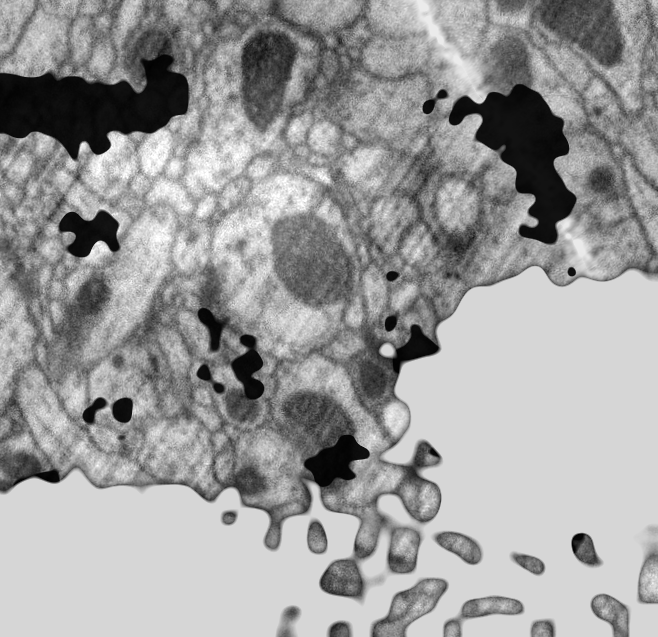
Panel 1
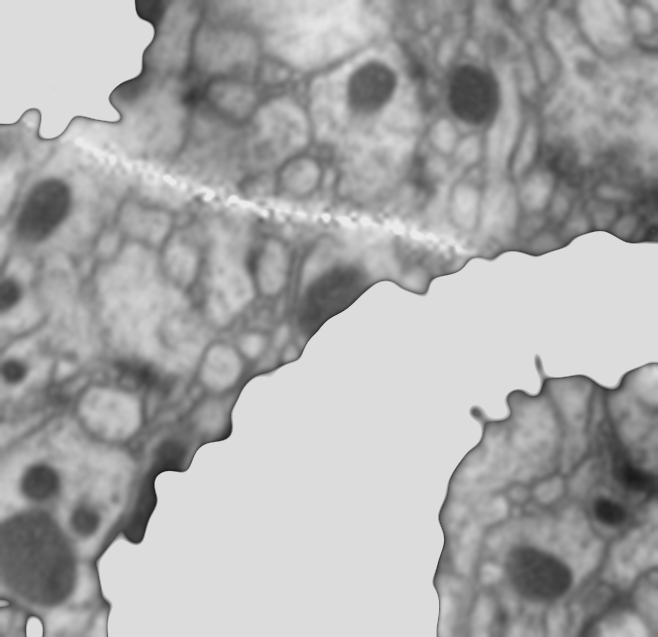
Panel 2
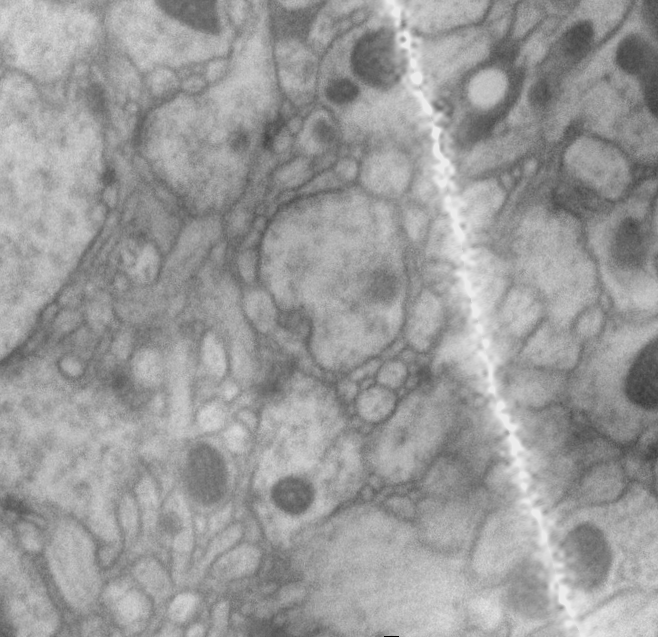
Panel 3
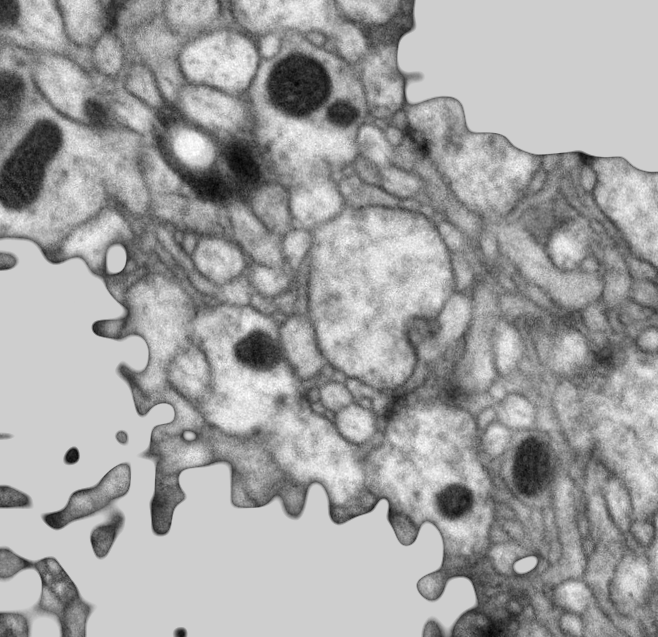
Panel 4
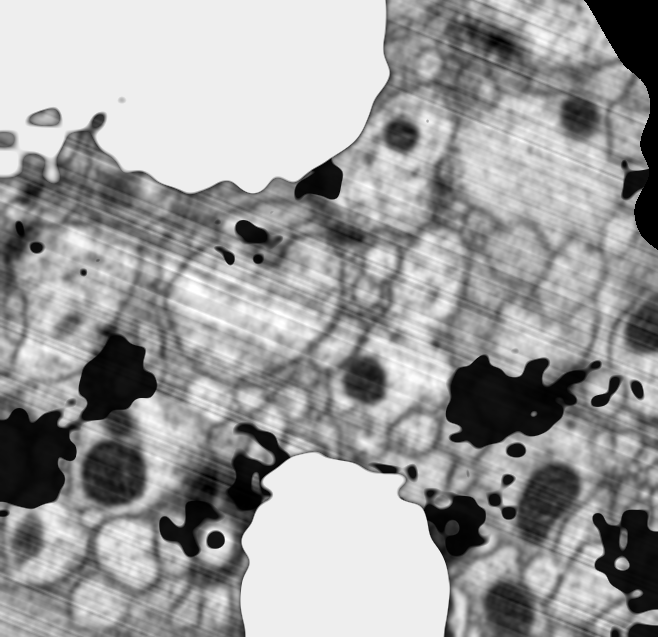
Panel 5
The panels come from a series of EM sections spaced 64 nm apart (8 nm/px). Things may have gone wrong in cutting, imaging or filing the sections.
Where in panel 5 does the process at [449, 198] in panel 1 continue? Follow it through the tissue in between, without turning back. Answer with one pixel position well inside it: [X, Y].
[416, 435]

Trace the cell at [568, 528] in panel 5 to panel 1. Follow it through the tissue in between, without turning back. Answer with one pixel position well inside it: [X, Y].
[651, 140]

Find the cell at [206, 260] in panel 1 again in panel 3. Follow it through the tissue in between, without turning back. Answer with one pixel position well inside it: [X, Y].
[260, 307]

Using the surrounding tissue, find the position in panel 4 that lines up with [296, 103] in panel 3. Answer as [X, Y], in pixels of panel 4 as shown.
[391, 114]

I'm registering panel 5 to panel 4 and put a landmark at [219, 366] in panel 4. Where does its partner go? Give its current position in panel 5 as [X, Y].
[396, 407]

